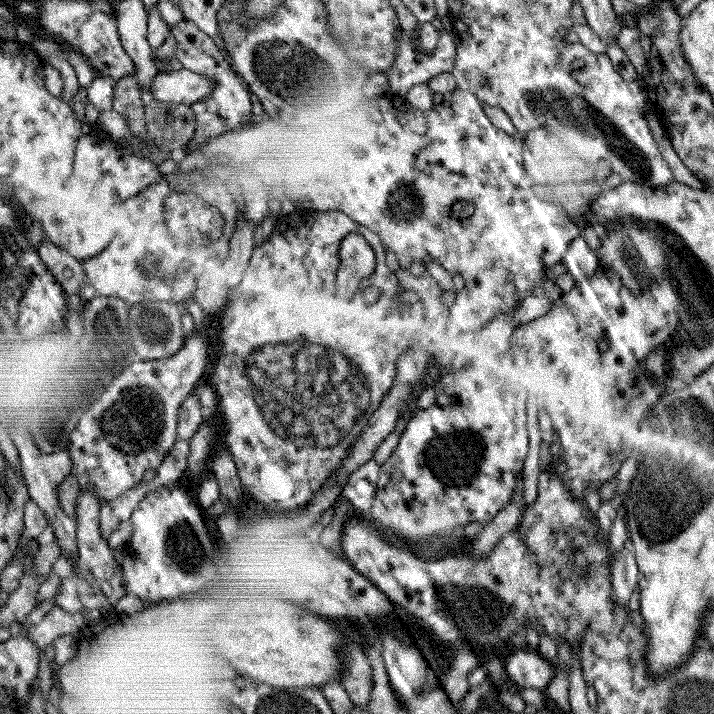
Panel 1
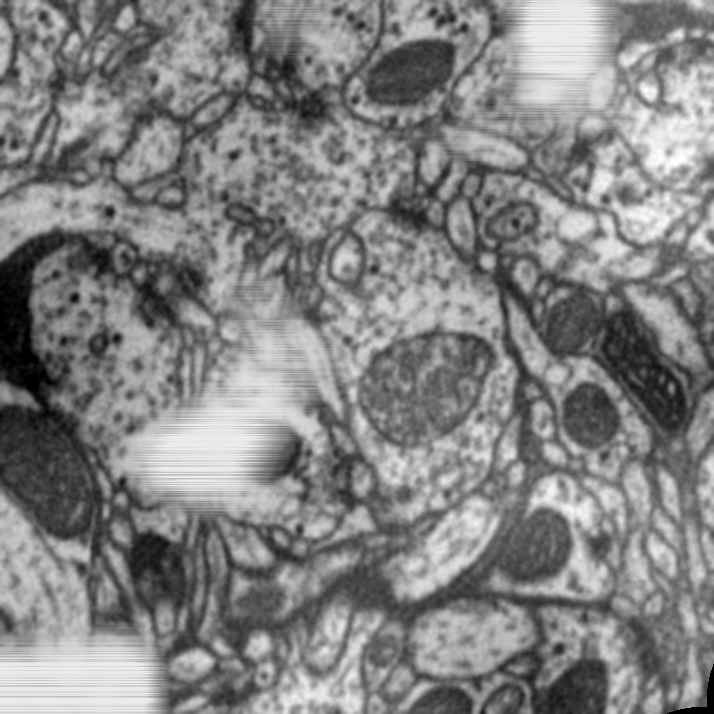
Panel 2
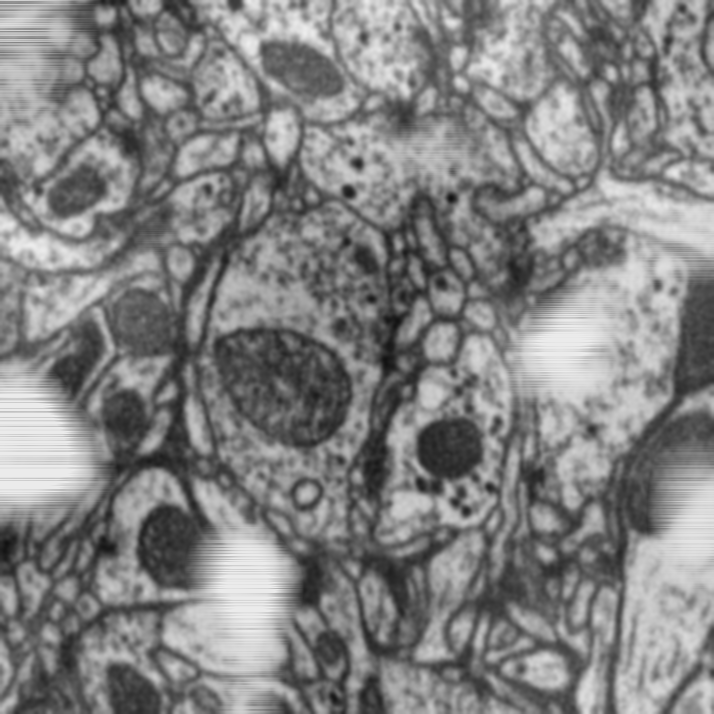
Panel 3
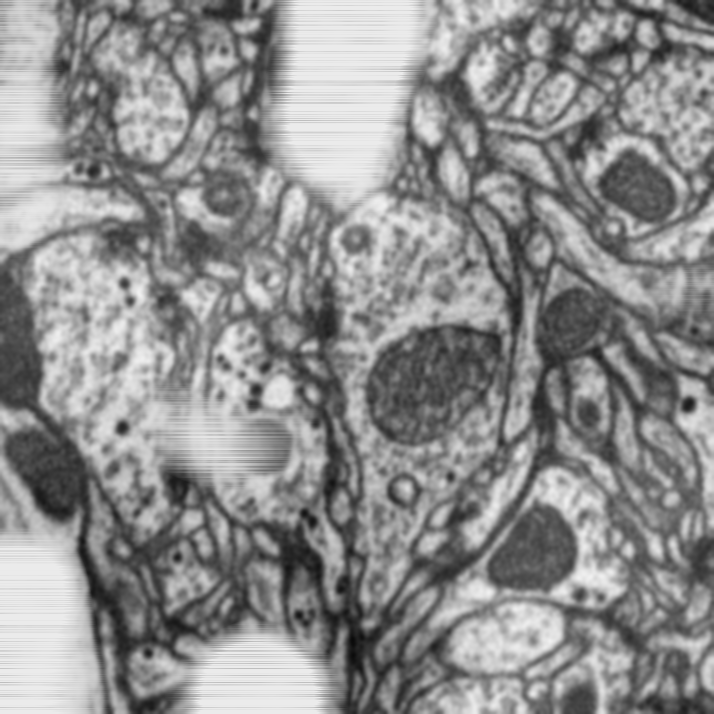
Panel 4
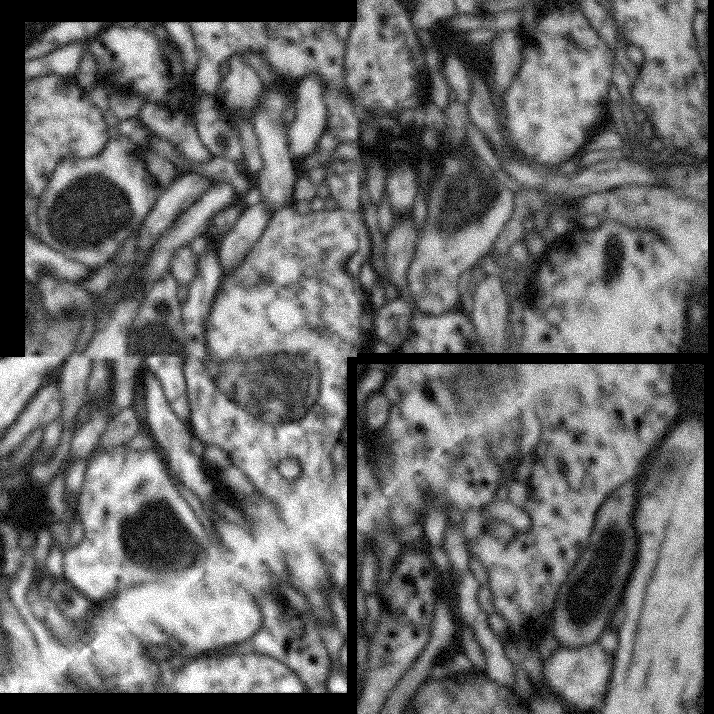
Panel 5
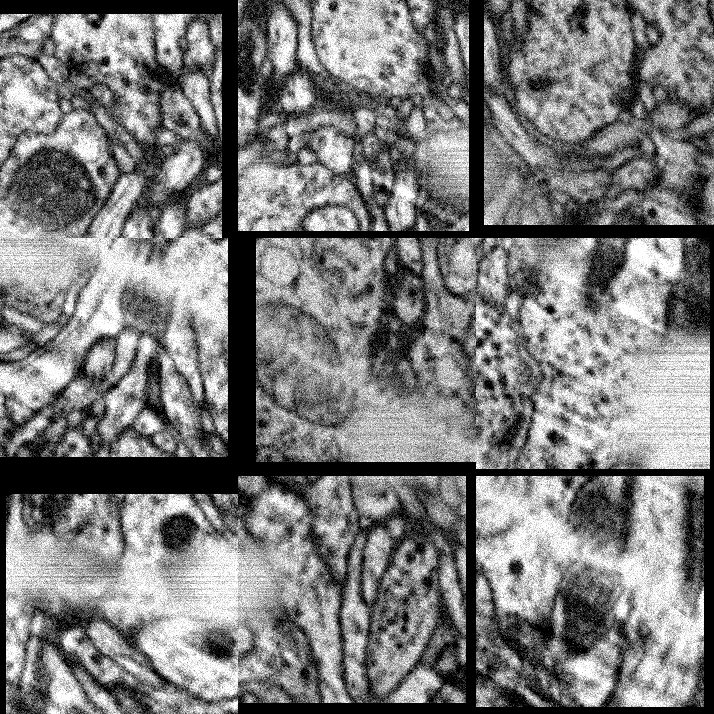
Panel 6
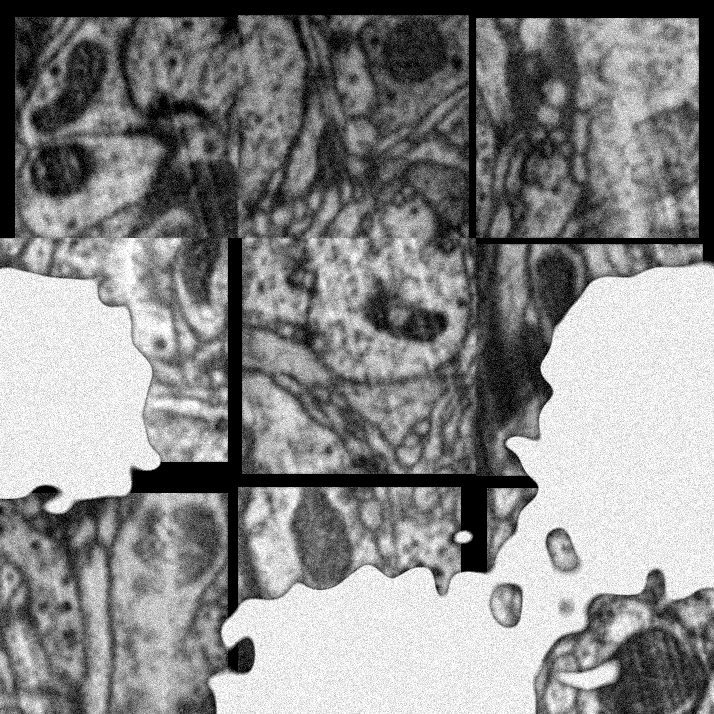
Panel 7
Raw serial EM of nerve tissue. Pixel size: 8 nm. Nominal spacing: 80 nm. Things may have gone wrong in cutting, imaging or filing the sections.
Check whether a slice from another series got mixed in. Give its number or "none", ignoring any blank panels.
none

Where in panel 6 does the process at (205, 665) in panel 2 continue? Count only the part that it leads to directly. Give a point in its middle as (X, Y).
(589, 677)

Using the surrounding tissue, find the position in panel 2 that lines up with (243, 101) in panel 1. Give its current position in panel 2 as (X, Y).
(458, 106)

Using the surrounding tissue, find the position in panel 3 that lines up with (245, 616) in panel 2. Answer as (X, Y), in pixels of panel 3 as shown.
(468, 616)

